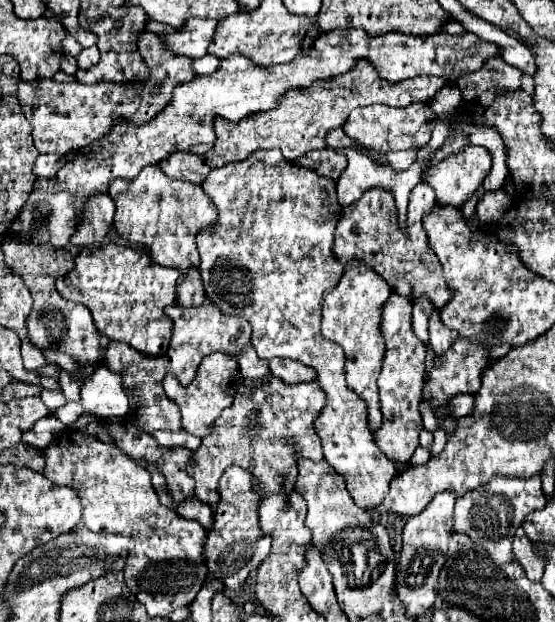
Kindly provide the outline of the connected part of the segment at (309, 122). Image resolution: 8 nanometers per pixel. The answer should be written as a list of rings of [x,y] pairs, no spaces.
[[[362,62],[356,64],[350,72],[338,76],[338,80],[330,80],[330,84],[314,84],[314,88],[306,88],[306,92],[290,92],[290,96],[282,96],[282,104],[270,112],[256,112],[248,118],[242,118],[238,122],[230,122],[226,118],[214,118],[212,126],[216,132],[216,142],[212,150],[204,156],[204,160],[198,160],[194,154],[172,154],[170,160],[162,160],[162,170],[168,178],[180,178],[192,184],[202,184],[202,180],[208,176],[210,170],[220,168],[228,162],[246,160],[256,150],[270,150],[278,148],[282,150],[286,160],[296,160],[298,156],[326,148],[326,132],[332,128],[338,128],[346,122],[346,116],[358,108],[358,106],[370,106],[370,104],[386,104],[404,108],[414,102],[428,102],[440,88],[444,86],[444,80],[438,76],[416,76],[402,80],[398,84],[386,84],[386,80],[380,80],[378,72],[370,68],[370,64]]]

